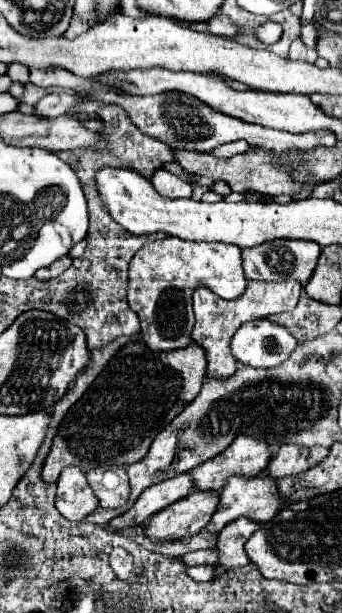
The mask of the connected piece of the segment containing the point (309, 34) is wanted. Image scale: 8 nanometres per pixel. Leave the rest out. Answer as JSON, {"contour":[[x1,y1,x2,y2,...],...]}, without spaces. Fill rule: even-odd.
{"contour":[[304,22,302,24,302,42,310,48,316,46,316,28,314,28,314,22]]}

